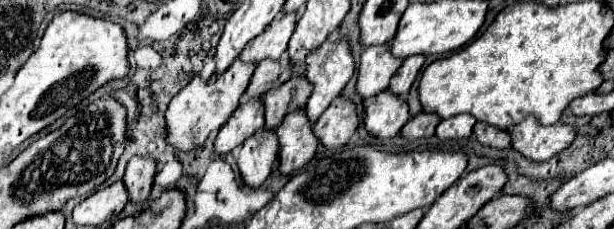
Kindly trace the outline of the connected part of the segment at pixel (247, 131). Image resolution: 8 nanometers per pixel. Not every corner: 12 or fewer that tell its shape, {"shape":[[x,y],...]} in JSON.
{"shape":[[262,100],[242,102],[214,140],[226,156],[264,126]]}

